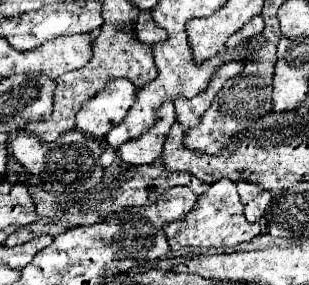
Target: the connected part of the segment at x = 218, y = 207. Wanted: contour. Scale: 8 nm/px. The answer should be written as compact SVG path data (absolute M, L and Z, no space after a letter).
M219 180L209 186L207 194L199 196L193 210L187 214L185 220L177 224L165 226L165 236L173 252L177 250L201 250L201 248L211 248L211 246L237 246L241 242L249 242L257 234L261 234L265 226L265 218L261 218L257 224L249 224L243 216L243 206L237 196L237 184L233 180Z

